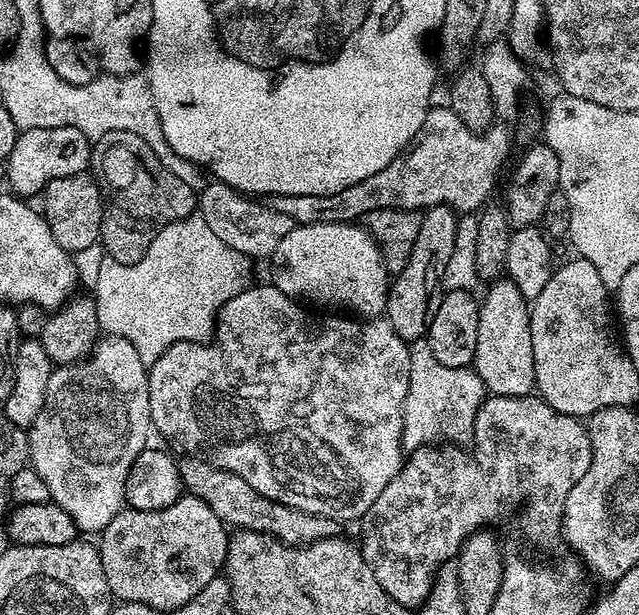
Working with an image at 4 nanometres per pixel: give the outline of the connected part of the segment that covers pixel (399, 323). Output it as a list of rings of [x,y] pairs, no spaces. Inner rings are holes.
[[[445,203],[437,207],[429,207],[422,214],[422,229],[418,229],[418,238],[414,241],[414,249],[410,249],[410,261],[406,261],[406,269],[391,280],[388,289],[388,323],[406,341],[423,339],[430,329],[430,321],[434,321],[434,313],[438,313],[438,305],[444,300],[443,270],[453,256],[454,237],[458,230],[457,212]]]

